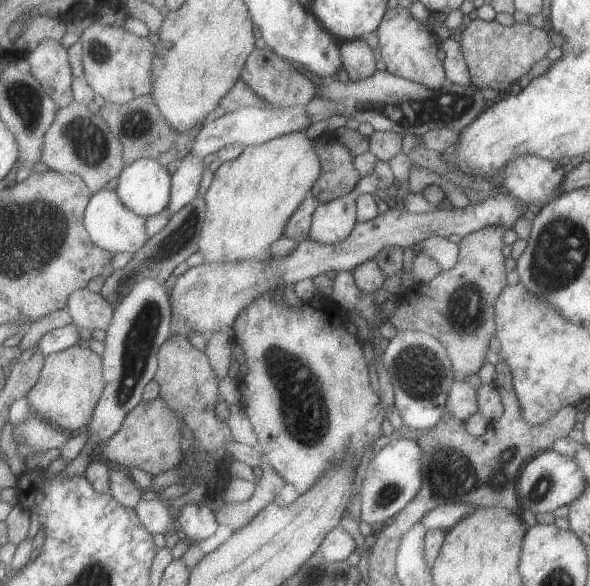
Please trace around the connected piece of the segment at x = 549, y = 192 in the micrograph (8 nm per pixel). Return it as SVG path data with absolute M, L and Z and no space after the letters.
M517 154L507 159L504 165L499 182L536 212L561 195L567 172L557 161L533 154Z

